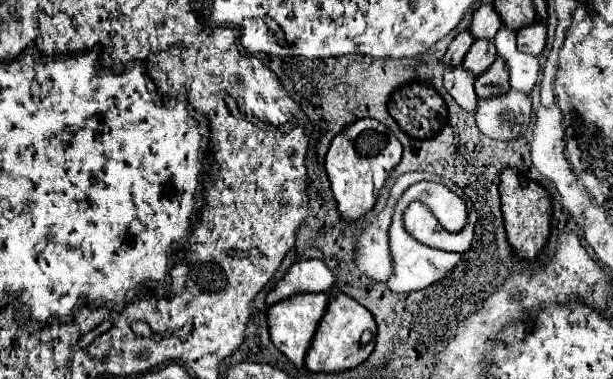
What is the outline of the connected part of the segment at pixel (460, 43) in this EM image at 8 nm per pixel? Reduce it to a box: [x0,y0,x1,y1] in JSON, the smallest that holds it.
[445,29,473,67]

